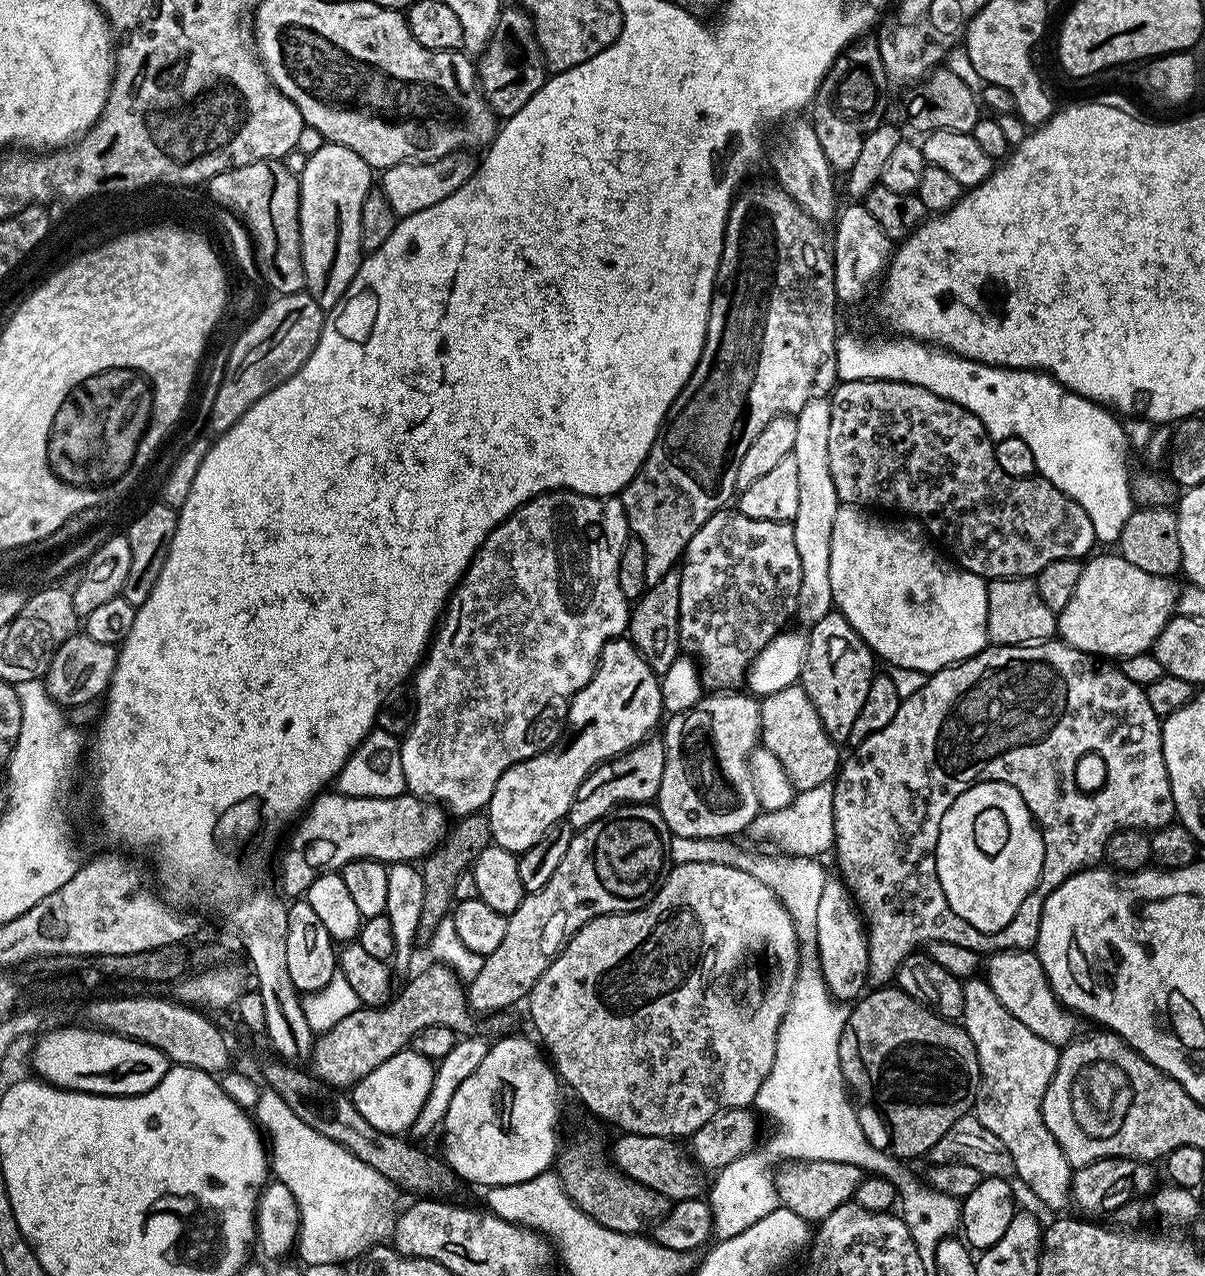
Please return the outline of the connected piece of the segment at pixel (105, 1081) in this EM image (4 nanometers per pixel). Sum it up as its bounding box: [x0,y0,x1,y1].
[32,1026,170,1096]

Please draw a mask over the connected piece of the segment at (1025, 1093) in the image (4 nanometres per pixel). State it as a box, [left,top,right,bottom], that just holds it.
[962,978,1073,1208]

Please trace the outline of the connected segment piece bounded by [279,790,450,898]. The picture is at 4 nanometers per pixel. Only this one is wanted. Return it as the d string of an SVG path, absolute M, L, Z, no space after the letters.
M335 790L321 794L304 809L291 829L292 837L280 856L279 891L288 898L303 897L314 878L327 872L340 872L355 860L378 860L385 866L423 861L425 856L440 845L449 827L450 820L444 809L430 800L420 799L419 796L405 794L394 798L354 798L342 796Z

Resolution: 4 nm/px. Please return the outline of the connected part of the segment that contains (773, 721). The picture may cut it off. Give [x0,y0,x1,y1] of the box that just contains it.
[760,682,842,792]

